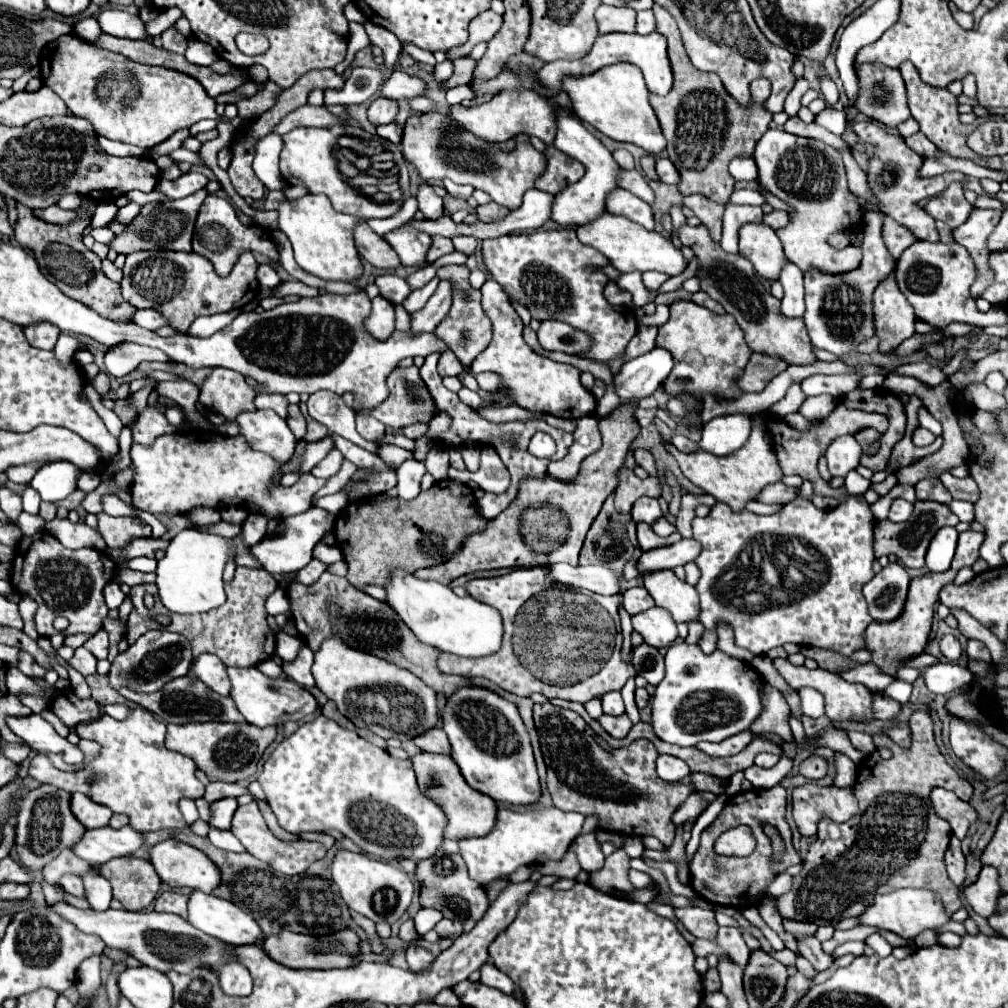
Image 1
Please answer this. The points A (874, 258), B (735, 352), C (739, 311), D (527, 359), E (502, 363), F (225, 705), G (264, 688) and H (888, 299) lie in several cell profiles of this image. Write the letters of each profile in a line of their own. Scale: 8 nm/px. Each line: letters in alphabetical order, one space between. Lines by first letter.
A
B
C
D E
F
G
H

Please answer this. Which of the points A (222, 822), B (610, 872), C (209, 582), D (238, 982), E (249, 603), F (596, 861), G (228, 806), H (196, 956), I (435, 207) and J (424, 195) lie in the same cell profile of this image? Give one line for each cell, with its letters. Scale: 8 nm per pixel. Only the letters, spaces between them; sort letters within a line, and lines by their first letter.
A G
B
C
D H
E
F
I J

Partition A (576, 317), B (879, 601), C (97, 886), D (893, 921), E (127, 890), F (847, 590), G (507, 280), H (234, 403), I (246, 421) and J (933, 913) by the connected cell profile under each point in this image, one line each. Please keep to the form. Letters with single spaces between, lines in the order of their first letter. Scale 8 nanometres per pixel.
A G
B
C
D J
E
F
H
I

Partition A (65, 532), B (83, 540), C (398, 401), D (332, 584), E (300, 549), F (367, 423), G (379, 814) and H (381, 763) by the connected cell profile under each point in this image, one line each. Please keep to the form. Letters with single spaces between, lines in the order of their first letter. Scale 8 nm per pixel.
A B
C
D
E
F
G H

